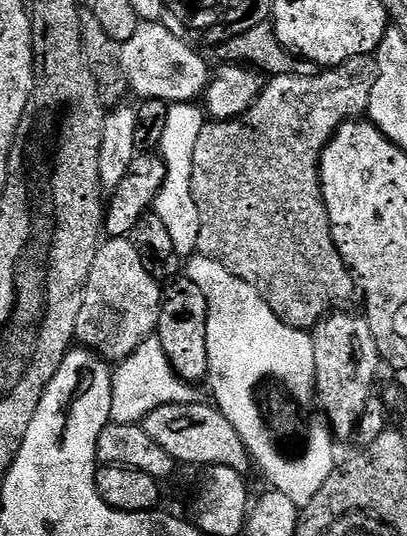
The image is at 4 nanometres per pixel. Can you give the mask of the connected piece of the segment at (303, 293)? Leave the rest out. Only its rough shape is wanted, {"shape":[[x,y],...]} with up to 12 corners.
{"shape":[[378,62],[272,76],[206,122],[197,255],[293,328],[356,296],[322,151]]}

